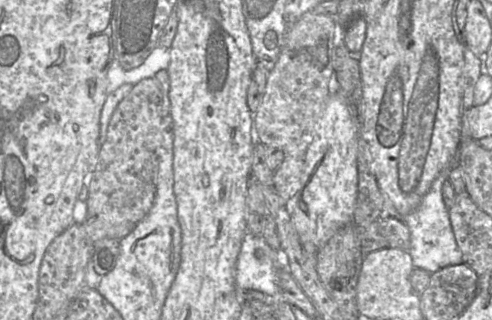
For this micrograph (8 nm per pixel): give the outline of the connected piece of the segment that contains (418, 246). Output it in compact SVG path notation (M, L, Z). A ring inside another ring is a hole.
M457 159L445 168L433 181L430 189L423 197L419 206L405 216L410 232L410 246L408 252L415 268L421 268L429 273L434 273L444 267L463 263L463 254L459 248L451 226L449 209L442 196L442 187L448 174Z

